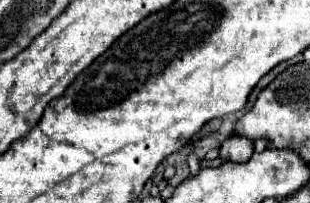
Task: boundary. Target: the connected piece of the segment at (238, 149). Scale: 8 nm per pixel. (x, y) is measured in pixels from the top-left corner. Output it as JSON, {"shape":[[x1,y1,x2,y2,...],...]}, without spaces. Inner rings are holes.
{"shape":[[230,136,220,146,220,154,218,156,224,162,248,162,248,158,252,154,254,154,252,152,252,142,248,142,246,138,240,138,240,136]]}

